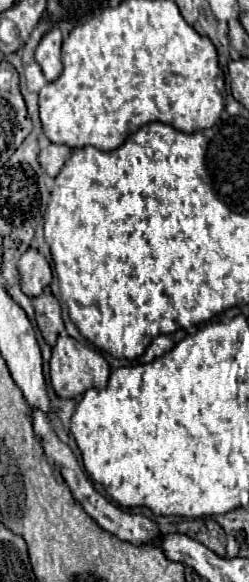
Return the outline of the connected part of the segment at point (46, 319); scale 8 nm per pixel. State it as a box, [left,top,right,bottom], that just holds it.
[32,291,64,347]

